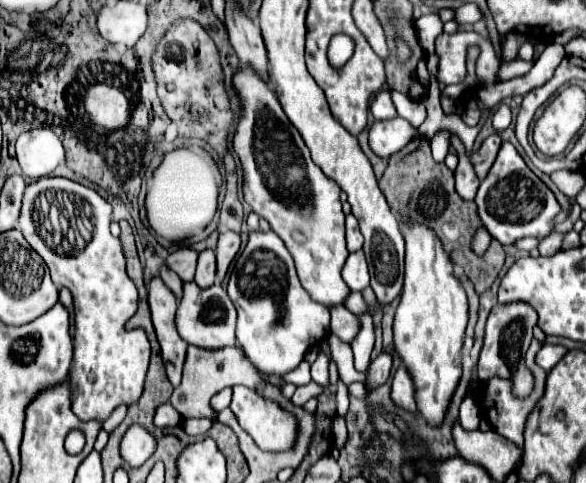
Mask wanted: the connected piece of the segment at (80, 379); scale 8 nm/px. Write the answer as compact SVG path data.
M26 187L22 199L19 230L23 232L29 246L45 260L51 280L59 286L69 288L73 294L73 362L69 368L71 386L71 410L79 420L105 422L111 412L125 404L135 404L143 394L143 382L149 366L151 346L143 328L125 330L125 322L137 312L137 288L125 272L123 244L109 232L111 224L111 204L93 190L93 238L77 256L55 254L43 238L37 234L37 224L33 222L35 188Z

